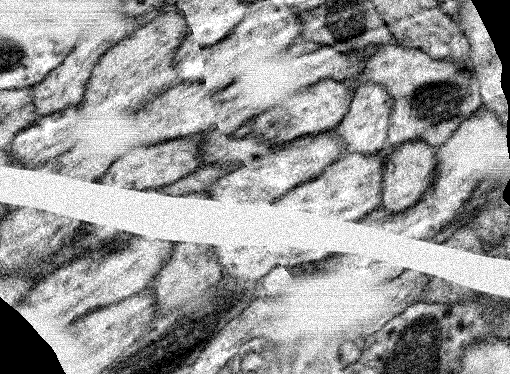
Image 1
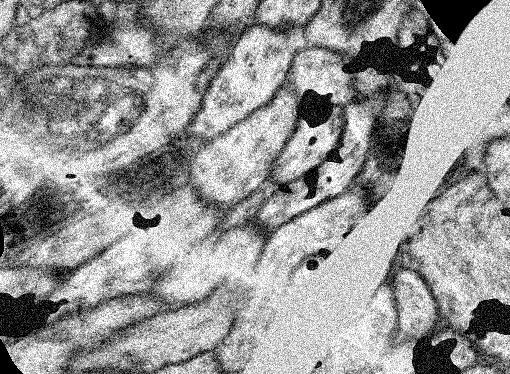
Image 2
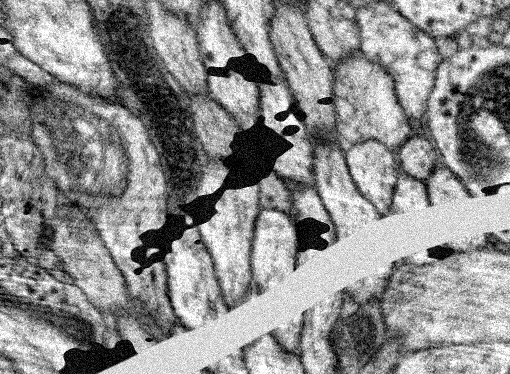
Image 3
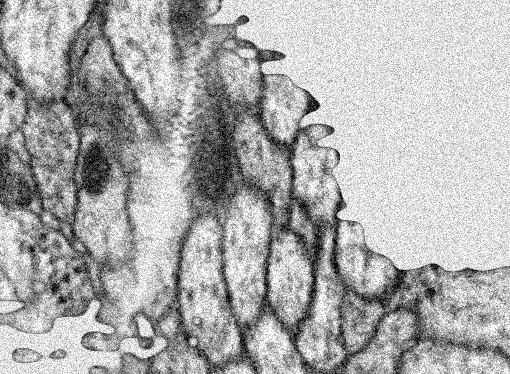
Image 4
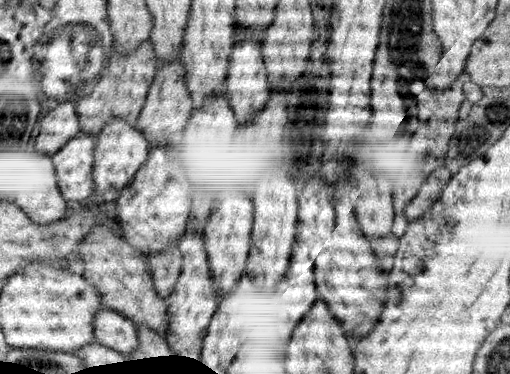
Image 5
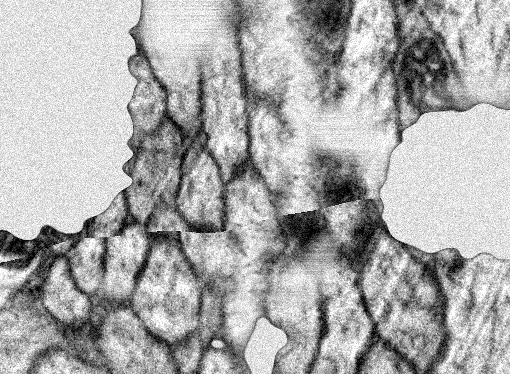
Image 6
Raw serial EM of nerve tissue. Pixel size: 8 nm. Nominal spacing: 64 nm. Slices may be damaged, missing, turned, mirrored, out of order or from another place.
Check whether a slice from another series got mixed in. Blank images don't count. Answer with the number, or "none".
none

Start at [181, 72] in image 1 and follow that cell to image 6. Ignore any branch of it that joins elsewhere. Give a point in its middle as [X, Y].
[125, 245]

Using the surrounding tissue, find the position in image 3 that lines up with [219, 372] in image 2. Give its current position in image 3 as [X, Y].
[348, 41]

